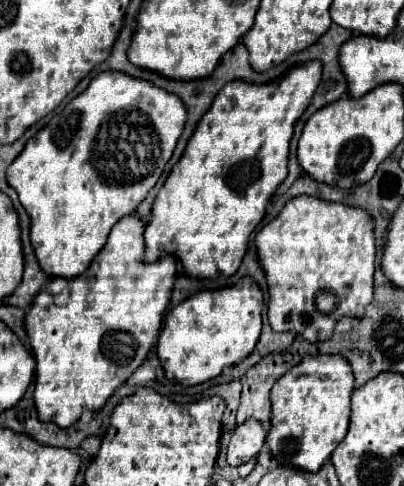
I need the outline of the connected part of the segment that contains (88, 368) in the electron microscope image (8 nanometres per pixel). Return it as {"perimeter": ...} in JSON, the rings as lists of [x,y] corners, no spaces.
{"perimeter":[[[135,214],[119,220],[91,266],[73,280],[51,278],[25,314],[25,332],[37,362],[33,400],[41,422],[69,428],[85,410],[99,410],[115,388],[125,384],[125,380],[143,364],[151,346],[157,342],[163,312],[171,300],[171,290],[177,278],[177,262],[173,256],[163,256],[153,264],[143,264],[143,232],[145,224],[141,224]]]}

